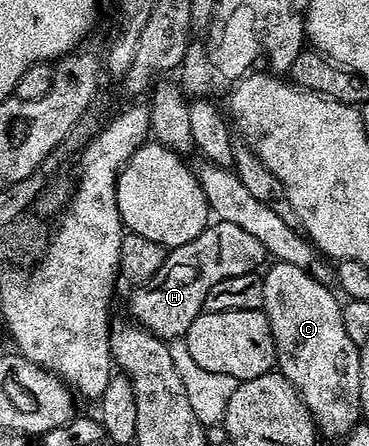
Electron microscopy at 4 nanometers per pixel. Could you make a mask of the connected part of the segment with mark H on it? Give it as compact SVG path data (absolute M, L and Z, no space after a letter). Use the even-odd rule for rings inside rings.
M217 220L210 223L208 228L204 228L199 238L191 238L191 242L183 246L168 249L163 266L159 266L159 270L145 284L138 284L132 289L133 297L129 300L129 312L133 316L130 317L163 341L172 342L184 337L191 322L195 322L195 318L203 311L207 293L211 291L211 286L215 286L215 282L223 282L223 278L235 278L235 274L257 272L266 260L267 253L263 242L258 242L252 234L247 234L247 230L242 230L231 222Z

